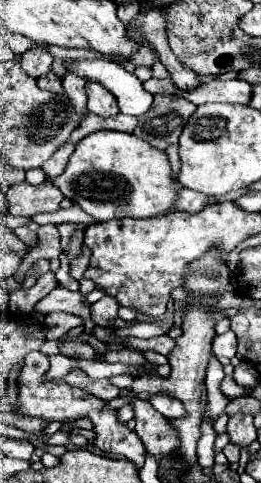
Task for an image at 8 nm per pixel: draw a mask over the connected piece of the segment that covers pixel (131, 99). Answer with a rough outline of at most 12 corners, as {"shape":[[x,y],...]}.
{"shape":[[63,60],[67,70],[103,82],[123,114],[141,116],[153,96],[109,60]]}

